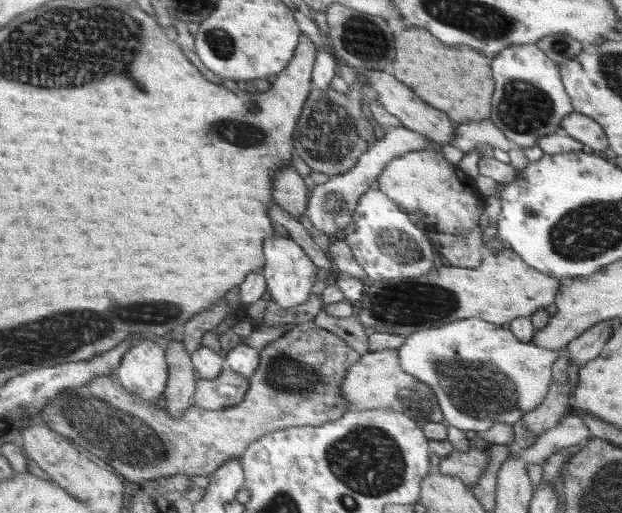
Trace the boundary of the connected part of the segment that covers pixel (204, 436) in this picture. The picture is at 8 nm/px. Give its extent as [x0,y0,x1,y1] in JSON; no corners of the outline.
[40,322,361,484]

